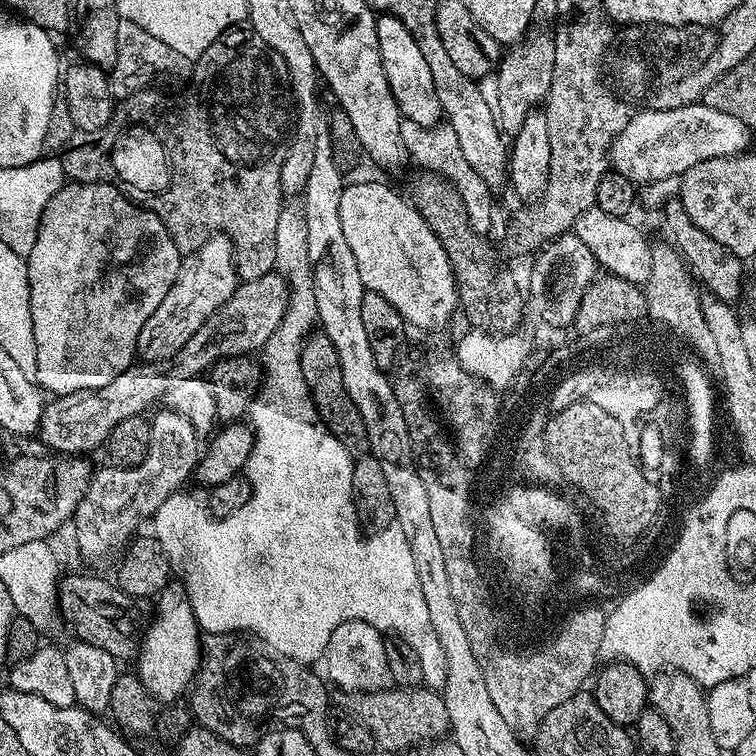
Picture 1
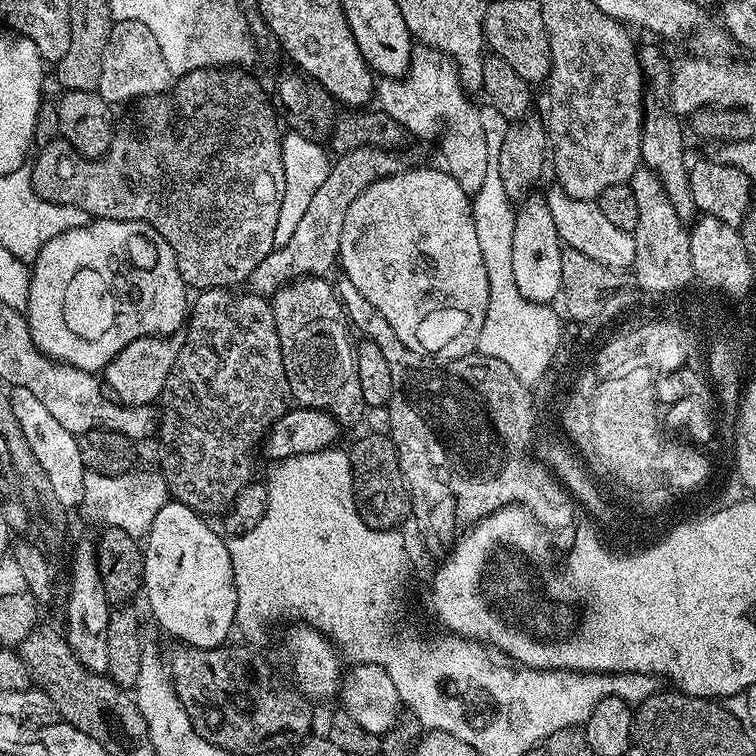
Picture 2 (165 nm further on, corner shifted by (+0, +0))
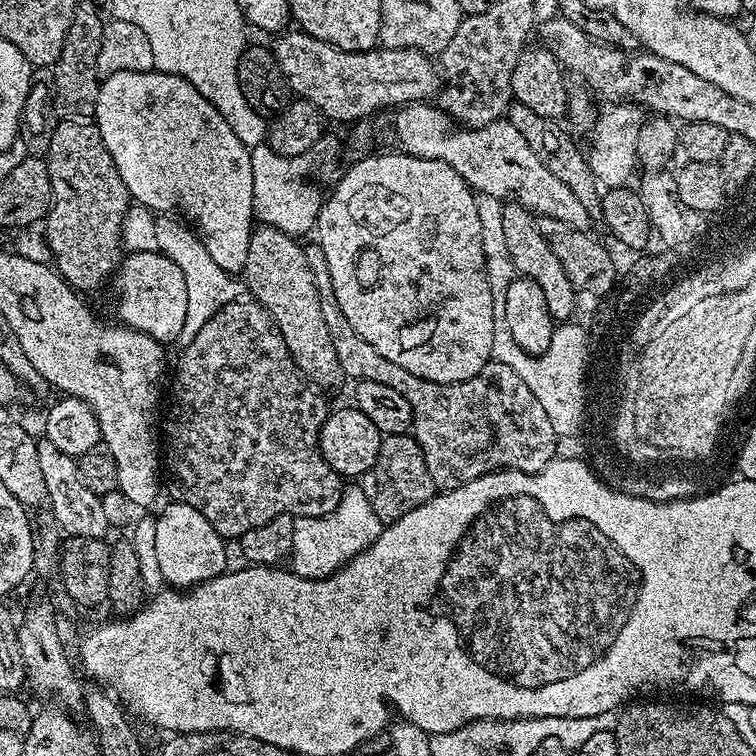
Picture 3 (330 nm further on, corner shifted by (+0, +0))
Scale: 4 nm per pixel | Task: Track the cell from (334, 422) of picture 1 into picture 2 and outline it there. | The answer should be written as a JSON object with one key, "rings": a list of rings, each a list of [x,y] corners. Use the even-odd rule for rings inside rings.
{"rings":[[[306,276],[303,280],[285,284],[271,297],[270,303],[276,319],[278,342],[282,346],[282,362],[286,366],[286,378],[290,382],[293,401],[299,407],[317,408],[330,414],[341,426],[358,423],[364,412],[366,413],[366,405],[362,398],[362,386],[358,383],[353,333],[350,331],[349,321],[344,315],[344,306],[340,297],[336,295],[335,287],[327,279]]]}

